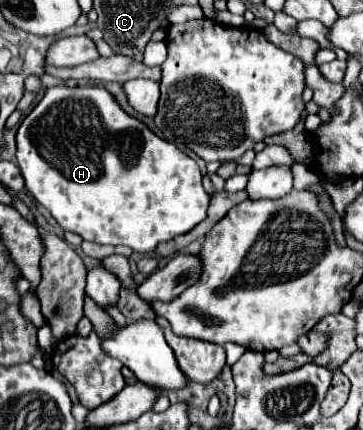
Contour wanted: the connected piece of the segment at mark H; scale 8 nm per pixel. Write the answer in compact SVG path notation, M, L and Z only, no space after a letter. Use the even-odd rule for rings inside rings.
M56 85L56 87L48 87L44 91L44 97L38 101L38 105L22 119L18 133L16 133L16 159L18 159L18 167L22 169L22 177L26 181L28 191L36 197L38 203L42 203L52 217L60 223L60 227L64 231L72 231L78 233L84 241L92 241L92 243L100 243L100 245L122 245L122 243L132 243L128 245L132 251L138 253L154 253L156 245L162 241L170 241L178 235L188 233L190 229L194 229L200 221L206 219L206 209L208 209L208 201L210 197L206 195L206 191L202 189L202 173L196 165L194 159L190 159L184 151L180 151L174 143L160 139L158 135L154 135L142 121L130 117L114 99L114 95L102 87L102 85L78 85L78 87L66 87L66 85Z

